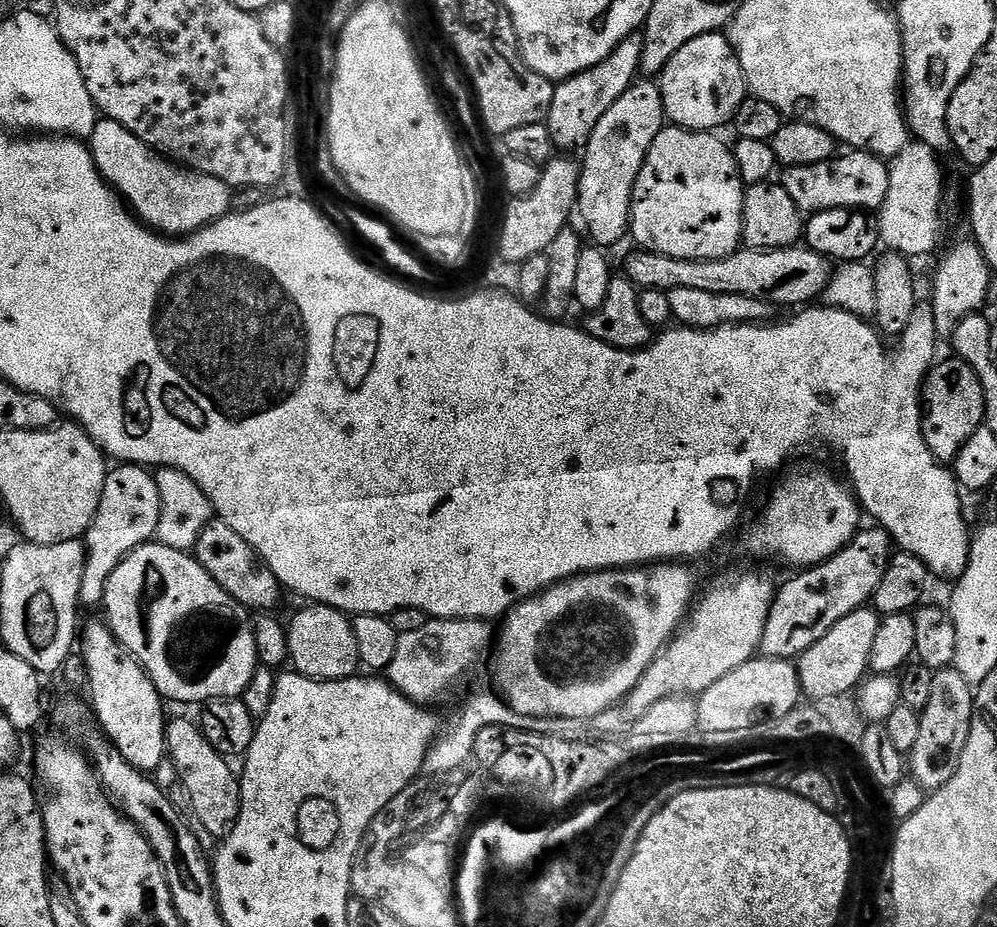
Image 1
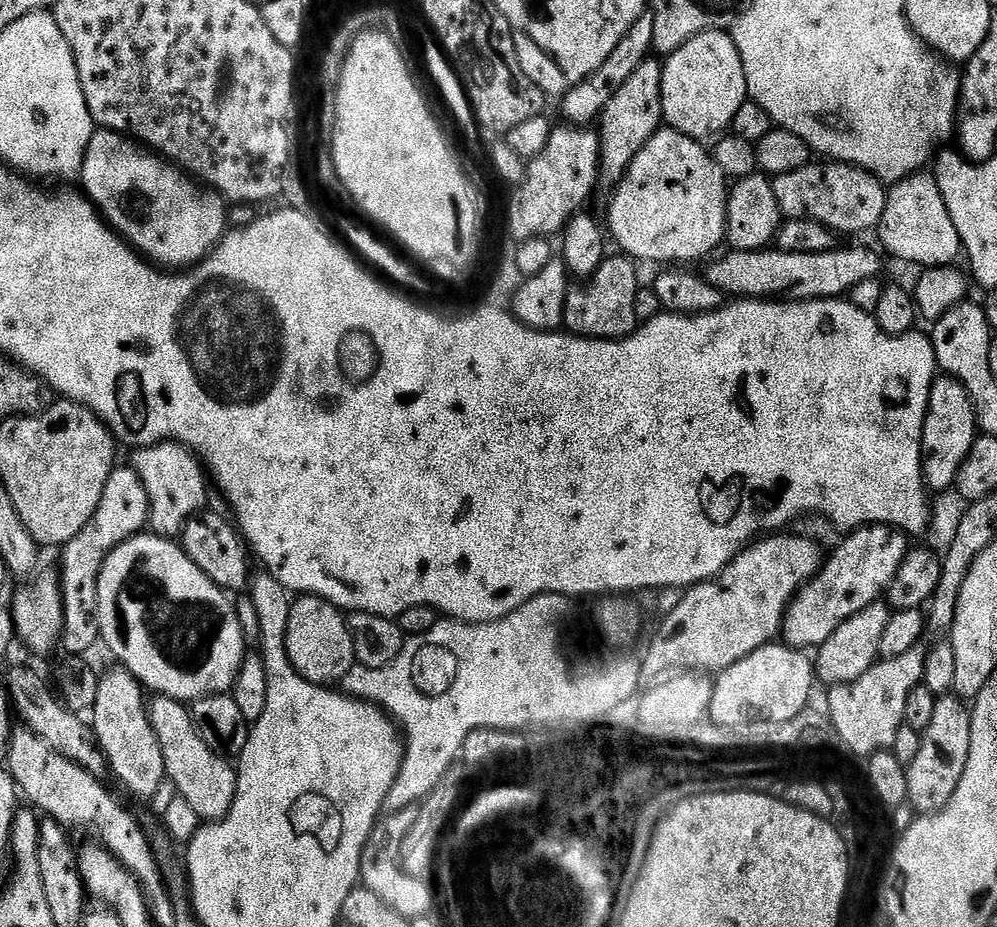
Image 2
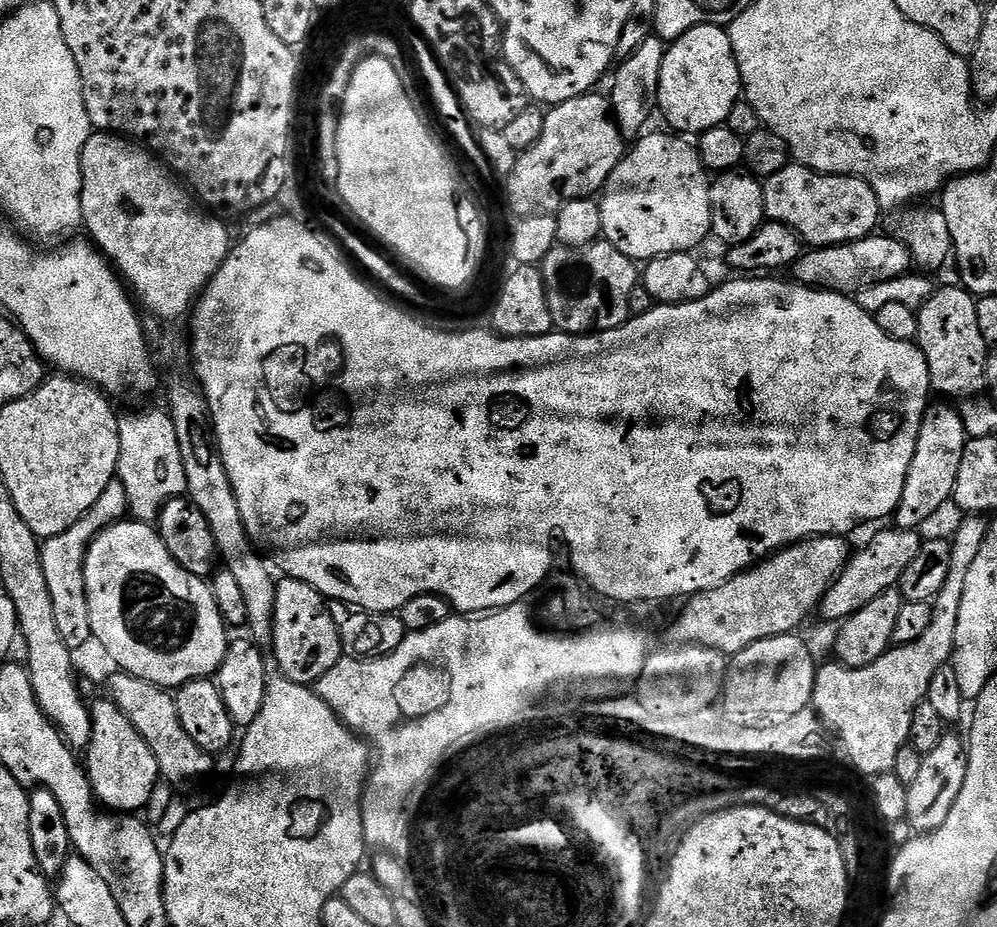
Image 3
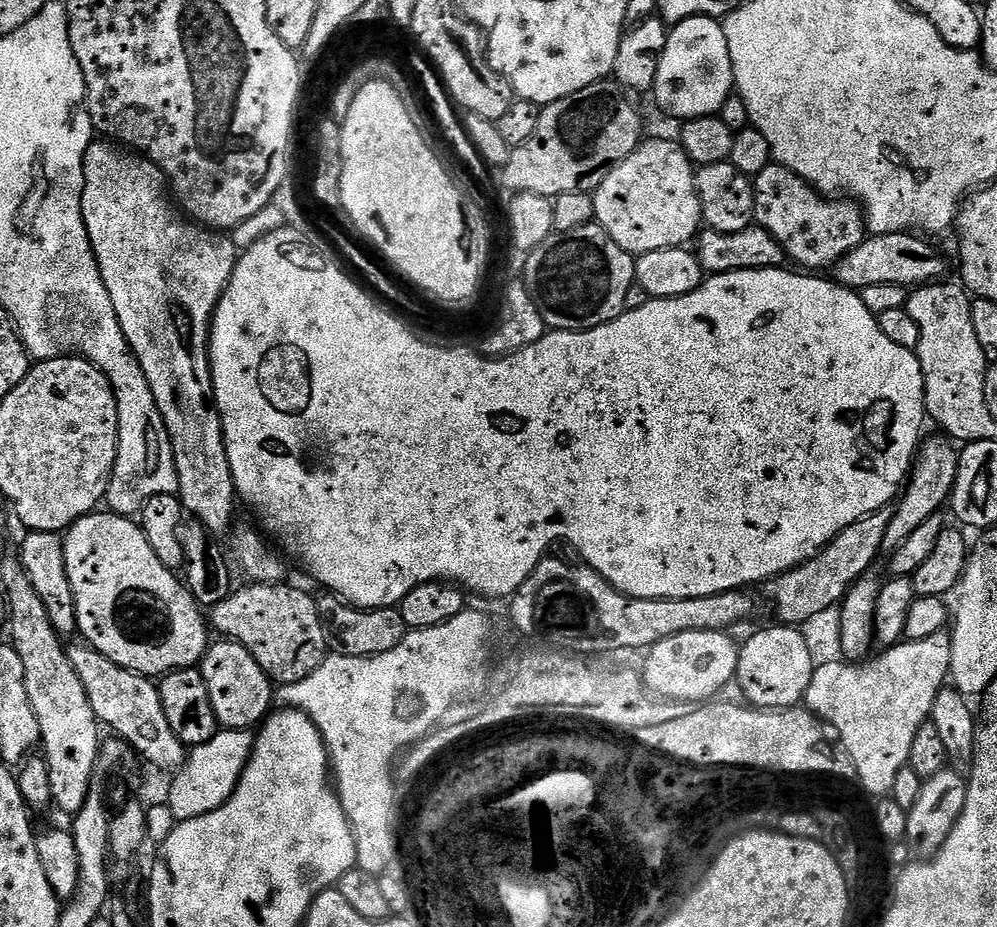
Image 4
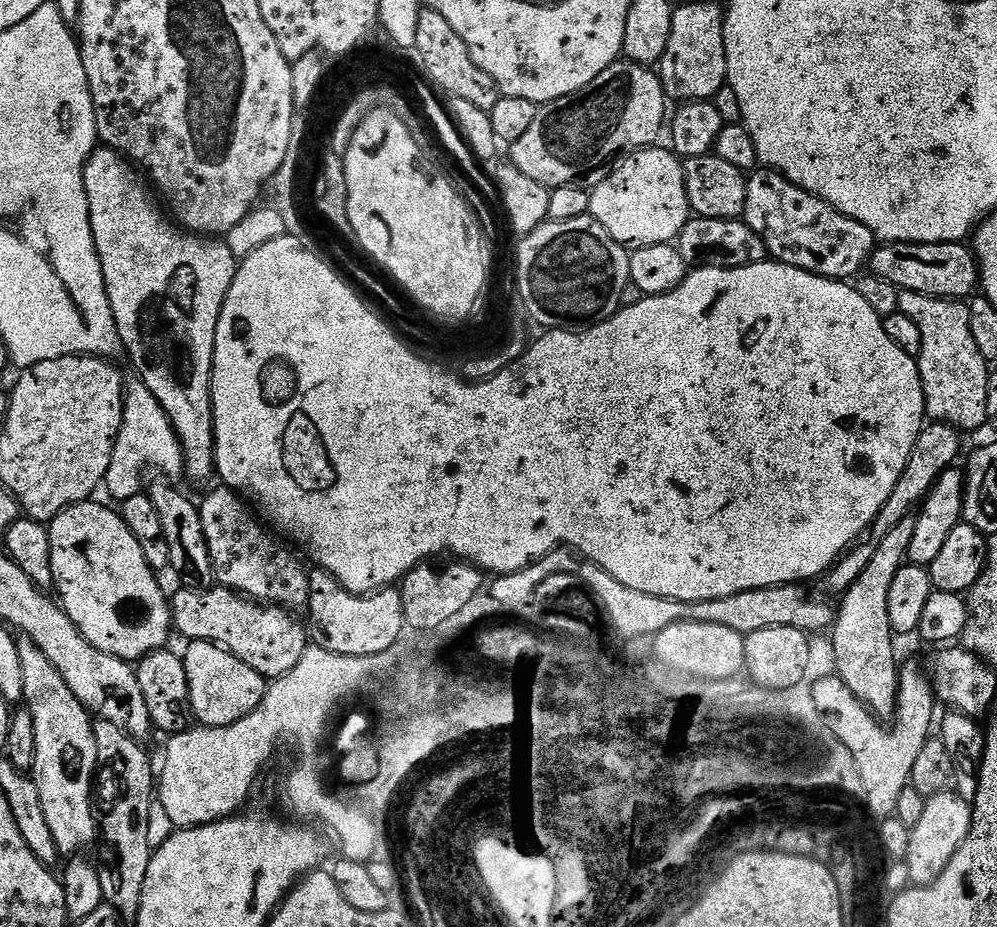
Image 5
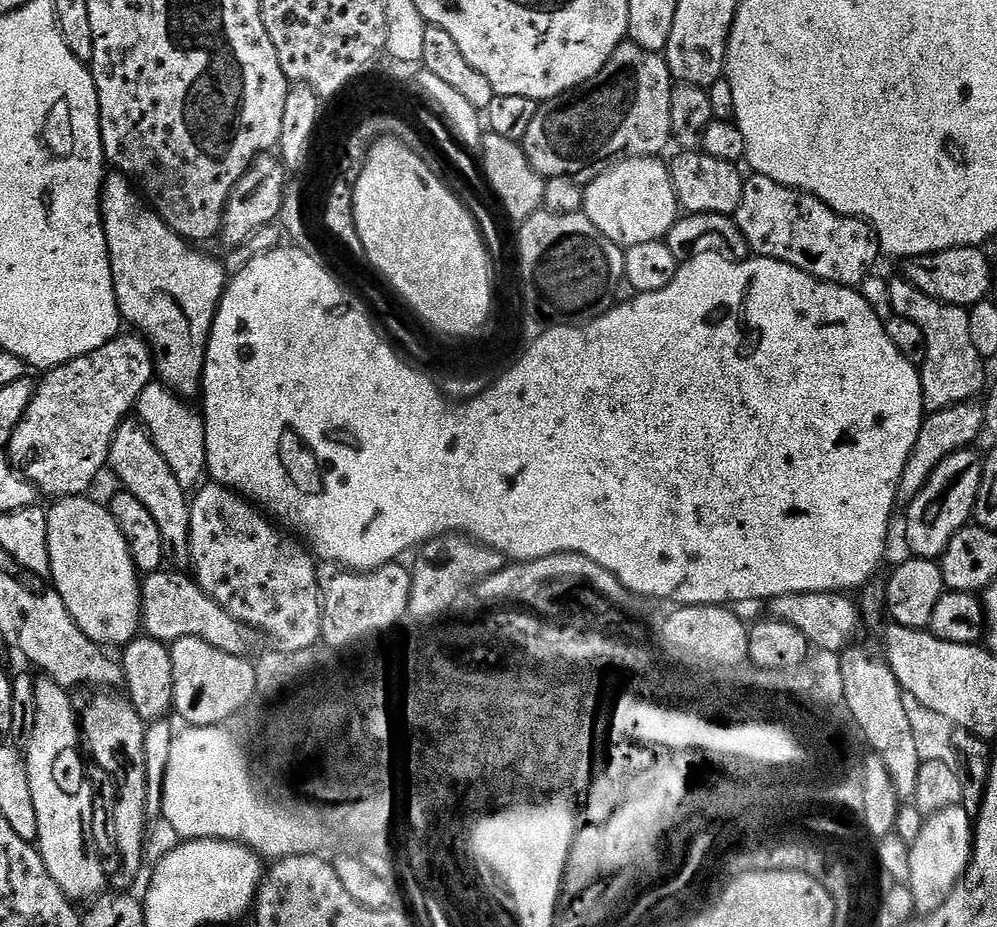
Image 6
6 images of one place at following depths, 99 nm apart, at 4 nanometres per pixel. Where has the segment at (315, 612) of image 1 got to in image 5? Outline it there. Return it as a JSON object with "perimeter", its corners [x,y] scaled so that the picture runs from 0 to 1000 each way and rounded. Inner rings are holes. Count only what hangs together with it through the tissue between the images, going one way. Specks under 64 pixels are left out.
{"perimeter":[[[185,632],[182,635],[171,647],[173,677],[178,683],[182,682],[186,691],[206,690],[225,699],[270,735],[295,723],[311,697],[310,679],[305,679],[288,656],[251,647],[248,643],[220,632],[204,636]]]}

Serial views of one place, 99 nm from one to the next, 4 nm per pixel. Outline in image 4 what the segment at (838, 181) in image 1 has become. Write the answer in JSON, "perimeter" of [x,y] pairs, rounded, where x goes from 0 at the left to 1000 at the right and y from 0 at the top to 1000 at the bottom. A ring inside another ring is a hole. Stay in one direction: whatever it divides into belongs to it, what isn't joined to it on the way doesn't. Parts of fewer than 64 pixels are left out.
{"perimeter":[[[777,175],[770,177],[768,183],[757,190],[756,202],[757,241],[772,248],[785,265],[789,279],[799,280],[803,290],[834,290],[869,257],[869,234],[860,217],[831,214],[788,179]]]}

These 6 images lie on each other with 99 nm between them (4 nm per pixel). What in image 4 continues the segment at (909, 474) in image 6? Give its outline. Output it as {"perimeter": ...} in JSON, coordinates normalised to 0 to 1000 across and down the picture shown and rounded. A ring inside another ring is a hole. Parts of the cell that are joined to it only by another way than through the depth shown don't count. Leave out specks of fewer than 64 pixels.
{"perimeter":[[[897,547],[877,550],[857,563],[857,567],[849,567],[849,572],[838,578],[816,602],[769,627],[764,638],[770,642],[770,647],[778,659],[778,665],[782,668],[779,670],[790,675],[803,675],[816,662],[842,653],[857,632],[857,628],[876,616],[878,608],[875,607],[878,606],[879,599],[884,599],[893,559],[897,559]]]}

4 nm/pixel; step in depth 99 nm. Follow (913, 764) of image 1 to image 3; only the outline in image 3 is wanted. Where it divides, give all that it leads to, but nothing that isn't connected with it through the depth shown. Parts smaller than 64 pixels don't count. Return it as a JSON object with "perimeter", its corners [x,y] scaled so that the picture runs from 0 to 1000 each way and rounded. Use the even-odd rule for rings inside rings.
{"perimeter":[[[948,792],[941,805],[926,817],[925,831],[921,831],[921,839],[917,839],[917,844],[911,847],[907,879],[907,883],[919,900],[941,895],[941,891],[945,891],[945,887],[953,882],[953,874],[957,874],[957,865],[961,865],[961,857],[965,857],[965,844],[969,844],[971,830],[968,799],[954,792]]]}

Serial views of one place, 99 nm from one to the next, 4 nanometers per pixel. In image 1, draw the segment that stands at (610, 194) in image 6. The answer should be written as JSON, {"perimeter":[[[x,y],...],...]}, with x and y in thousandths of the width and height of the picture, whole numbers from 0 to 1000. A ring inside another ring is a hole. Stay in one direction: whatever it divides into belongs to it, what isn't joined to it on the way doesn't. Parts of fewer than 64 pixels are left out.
{"perimeter":[[[667,136],[662,141],[660,149],[652,157],[652,162],[646,172],[644,183],[636,196],[634,206],[634,239],[632,243],[633,258],[638,258],[643,269],[660,274],[668,274],[672,278],[684,278],[685,280],[720,280],[728,278],[732,274],[743,271],[746,249],[744,248],[744,231],[746,230],[746,209],[748,200],[740,188],[738,172],[731,156],[726,156],[721,151],[721,146],[713,142],[692,142],[688,138],[679,138],[677,136]]]}

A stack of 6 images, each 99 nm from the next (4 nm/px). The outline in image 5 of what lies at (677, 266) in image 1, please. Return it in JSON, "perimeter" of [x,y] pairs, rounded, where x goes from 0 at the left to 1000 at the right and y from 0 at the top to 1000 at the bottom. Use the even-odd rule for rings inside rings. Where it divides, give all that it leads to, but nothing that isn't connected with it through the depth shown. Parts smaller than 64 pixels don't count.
{"perimeter":[[[884,262],[875,273],[874,297],[895,305],[903,315],[920,315],[930,319],[940,319],[946,324],[966,325],[980,314],[983,304],[983,288],[979,285],[979,274],[970,262],[958,263],[889,263]]]}

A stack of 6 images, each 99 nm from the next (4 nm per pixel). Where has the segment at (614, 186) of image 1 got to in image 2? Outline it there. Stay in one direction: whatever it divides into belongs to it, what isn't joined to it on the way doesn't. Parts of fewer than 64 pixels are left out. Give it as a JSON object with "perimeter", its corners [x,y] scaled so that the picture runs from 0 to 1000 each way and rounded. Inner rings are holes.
{"perimeter":[[[651,63],[620,93],[612,110],[602,122],[600,146],[602,148],[602,194],[617,201],[626,191],[627,183],[636,175],[640,162],[652,153],[652,149],[664,137],[664,80],[663,66]],[[659,65],[659,66],[658,66]],[[602,137],[602,138],[601,138]]]}

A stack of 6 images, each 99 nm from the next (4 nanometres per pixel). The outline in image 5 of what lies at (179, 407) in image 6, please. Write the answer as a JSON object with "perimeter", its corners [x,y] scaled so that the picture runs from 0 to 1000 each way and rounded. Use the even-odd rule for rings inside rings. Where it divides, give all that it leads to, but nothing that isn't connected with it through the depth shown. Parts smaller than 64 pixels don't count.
{"perimeter":[[[138,408],[127,411],[124,425],[124,457],[116,474],[116,480],[110,494],[110,507],[106,507],[103,525],[108,526],[116,542],[122,542],[142,530],[140,517],[147,505],[161,509],[161,515],[177,520],[185,513],[185,487],[177,471],[177,465],[171,460],[162,438],[158,438],[158,429],[146,421],[146,416]]]}

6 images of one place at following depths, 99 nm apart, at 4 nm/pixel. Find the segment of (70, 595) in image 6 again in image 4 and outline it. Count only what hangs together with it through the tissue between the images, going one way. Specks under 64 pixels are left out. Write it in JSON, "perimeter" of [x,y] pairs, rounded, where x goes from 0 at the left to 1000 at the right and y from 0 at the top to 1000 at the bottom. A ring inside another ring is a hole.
{"perimeter":[[[97,550],[74,563],[62,581],[66,619],[74,636],[76,676],[91,698],[110,710],[110,714],[149,731],[159,731],[177,721],[195,721],[202,715],[211,696],[211,673],[206,657],[193,644],[188,629],[174,614],[162,611],[135,560],[117,557],[111,550]]]}

